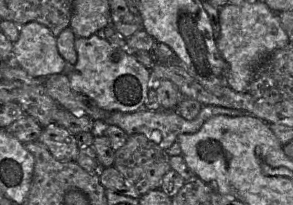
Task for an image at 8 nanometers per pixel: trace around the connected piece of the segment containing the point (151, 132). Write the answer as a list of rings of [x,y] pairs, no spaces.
[[[204,105],[193,120],[186,120],[181,117],[176,110],[150,110],[142,108],[138,111],[125,113],[125,112],[110,112],[108,117],[102,122],[102,124],[112,124],[123,129],[126,134],[129,136],[131,134],[143,134],[149,140],[159,145],[162,149],[167,150],[176,140],[179,134],[182,133],[195,133],[206,120],[213,116],[217,115],[226,115],[226,116],[240,116],[245,114],[242,110],[225,108],[215,105]]]

